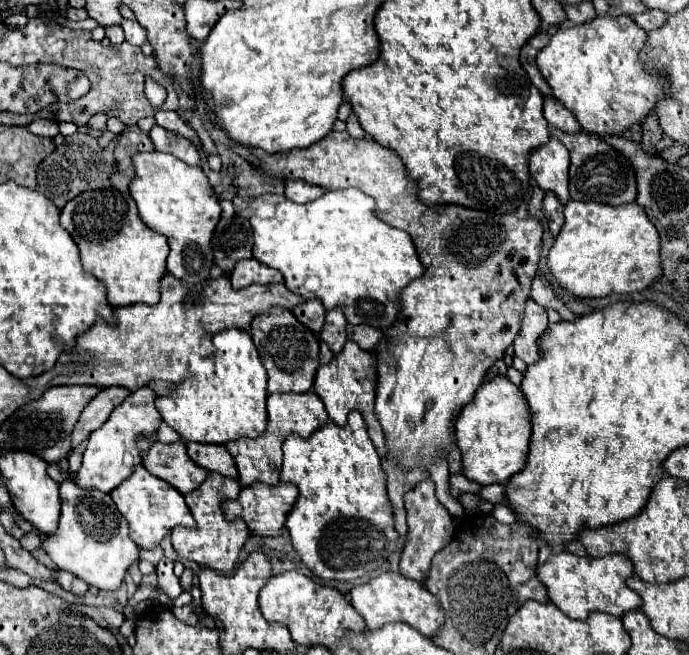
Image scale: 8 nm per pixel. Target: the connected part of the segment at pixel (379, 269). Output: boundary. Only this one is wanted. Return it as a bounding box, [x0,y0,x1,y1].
[236,187,424,329]

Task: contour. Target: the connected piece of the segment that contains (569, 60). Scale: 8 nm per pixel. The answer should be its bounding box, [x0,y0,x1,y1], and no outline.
[536,15,664,135]

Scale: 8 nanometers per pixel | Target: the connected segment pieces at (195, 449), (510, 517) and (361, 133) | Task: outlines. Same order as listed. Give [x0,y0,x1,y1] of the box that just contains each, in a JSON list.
[[186,443,238,477],[491,504,517,525],[346,113,366,137]]

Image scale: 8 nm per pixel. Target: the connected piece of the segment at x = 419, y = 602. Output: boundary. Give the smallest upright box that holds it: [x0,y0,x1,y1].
[350,571,444,637]

